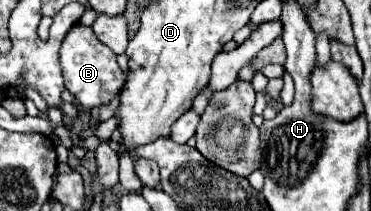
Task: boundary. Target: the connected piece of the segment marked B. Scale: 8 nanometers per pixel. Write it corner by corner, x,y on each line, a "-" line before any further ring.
77,24
69,30
61,46
61,68
65,78
65,88
75,96
83,110
93,110
97,106
109,104
125,84
125,72
117,64
117,56
93,34
89,26

